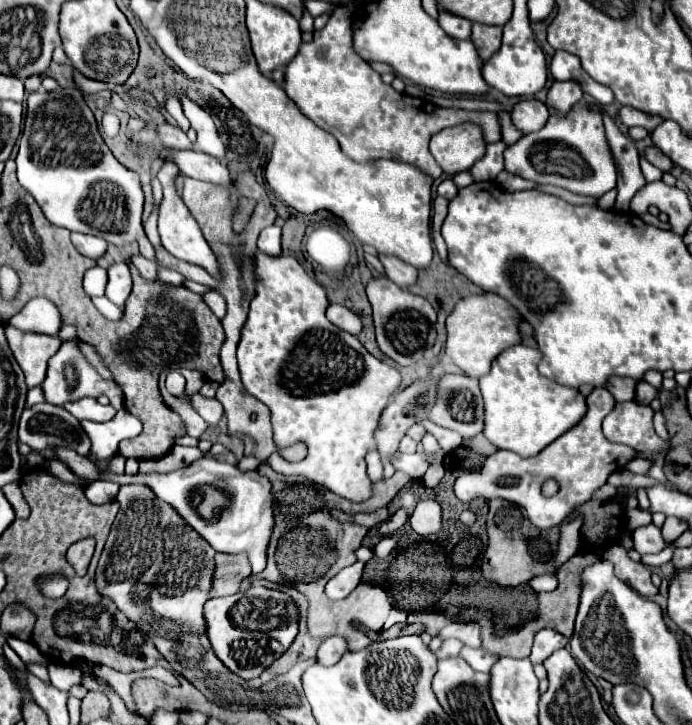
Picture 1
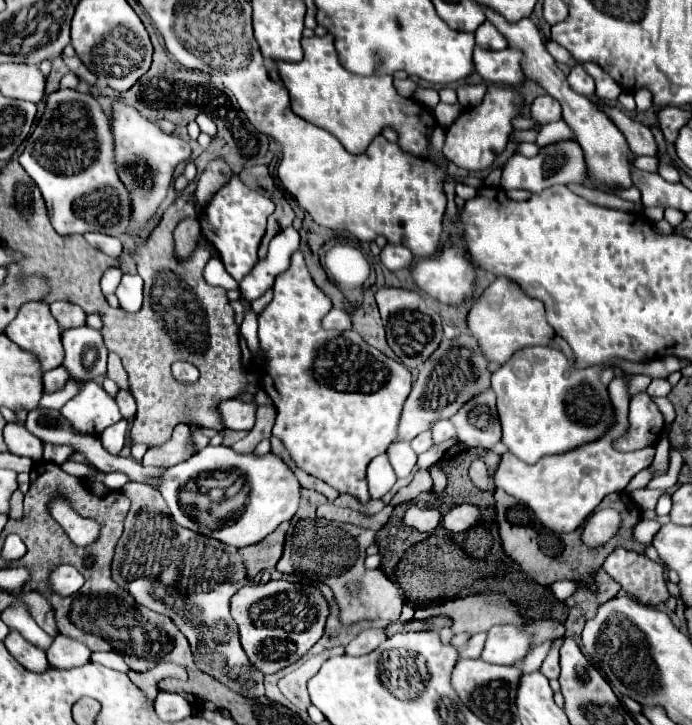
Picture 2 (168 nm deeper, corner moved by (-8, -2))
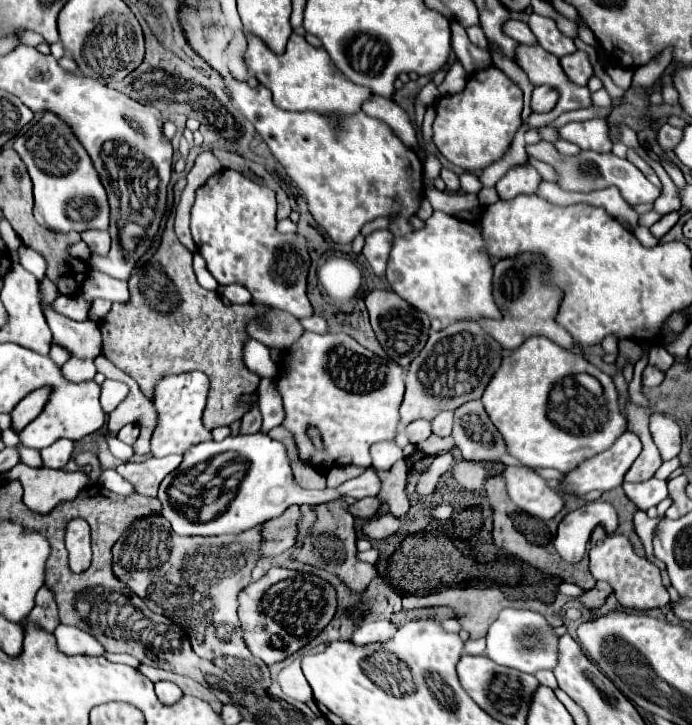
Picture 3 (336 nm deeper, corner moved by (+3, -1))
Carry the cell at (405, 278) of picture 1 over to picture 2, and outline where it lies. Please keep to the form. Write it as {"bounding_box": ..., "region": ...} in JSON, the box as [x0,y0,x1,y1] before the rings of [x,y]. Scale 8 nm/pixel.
{"bounding_box":[381,244,413,270],"region":[[[387,244],[383,250],[381,250],[381,262],[391,270],[401,270],[401,268],[411,268],[413,264],[413,254],[409,248],[401,246],[401,244]]]}

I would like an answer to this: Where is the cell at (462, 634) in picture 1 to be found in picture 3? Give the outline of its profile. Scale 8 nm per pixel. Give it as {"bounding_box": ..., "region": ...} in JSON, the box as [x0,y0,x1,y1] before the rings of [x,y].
{"bounding_box":[486,609,556,675],"region":[[[504,609],[500,617],[490,625],[486,635],[486,655],[504,667],[518,669],[534,675],[540,669],[552,669],[556,665],[556,635],[540,613],[524,609]]]}

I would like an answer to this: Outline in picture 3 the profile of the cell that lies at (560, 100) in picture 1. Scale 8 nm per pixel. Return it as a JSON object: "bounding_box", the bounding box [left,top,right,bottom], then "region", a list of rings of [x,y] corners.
{"bounding_box":[560,51,594,85],"region":[[[576,51],[572,55],[566,55],[564,59],[560,59],[560,65],[564,69],[564,73],[568,75],[568,79],[576,85],[586,85],[590,75],[594,73],[590,57],[584,51]]]}

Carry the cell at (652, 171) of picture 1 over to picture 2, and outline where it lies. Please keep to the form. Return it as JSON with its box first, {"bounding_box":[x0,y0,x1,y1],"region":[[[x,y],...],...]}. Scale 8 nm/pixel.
{"bounding_box":[635,156,657,172],"region":[[[637,156],[635,160],[635,168],[639,170],[647,170],[647,172],[657,172],[657,158],[649,158],[649,156]]]}

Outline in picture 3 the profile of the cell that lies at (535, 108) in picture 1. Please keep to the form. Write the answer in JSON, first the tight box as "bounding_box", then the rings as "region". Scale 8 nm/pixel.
{"bounding_box":[530,85,558,113],"region":[[[544,85],[534,87],[532,99],[530,99],[530,109],[534,113],[548,113],[556,105],[556,99],[558,99],[558,95],[550,87],[544,87]]]}

